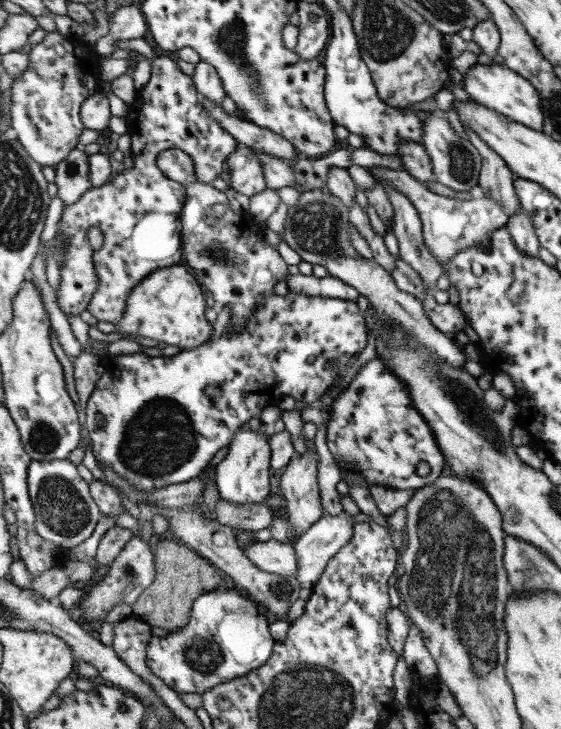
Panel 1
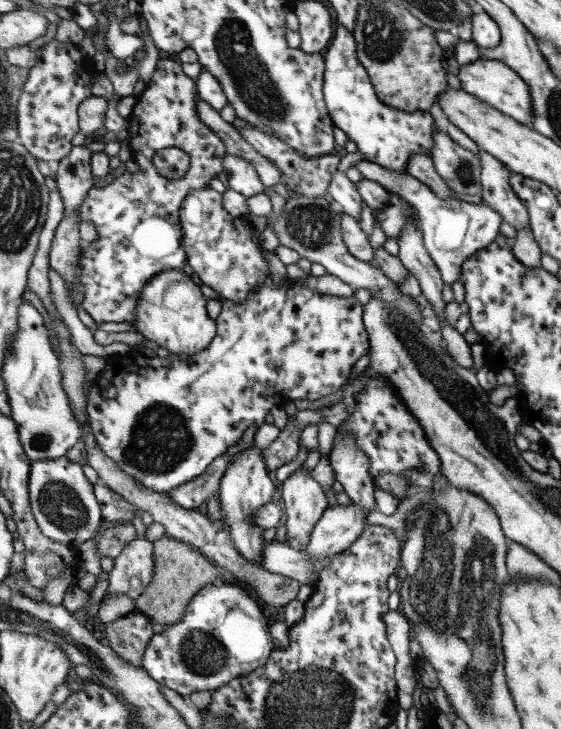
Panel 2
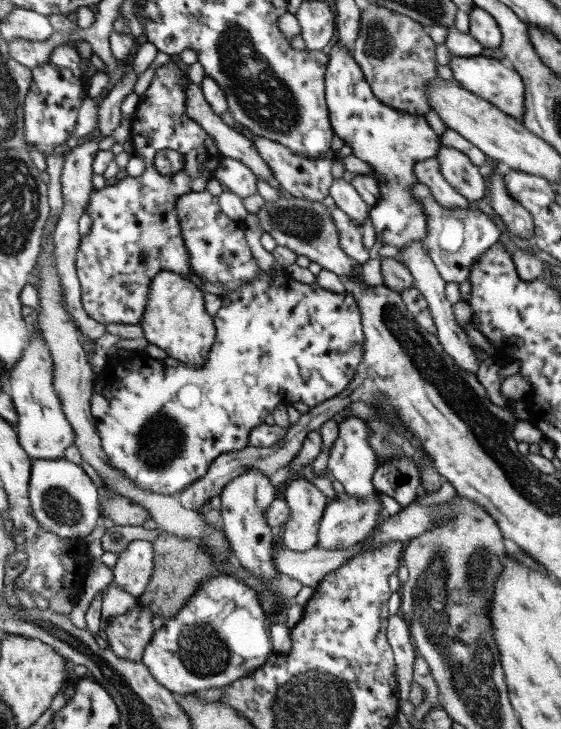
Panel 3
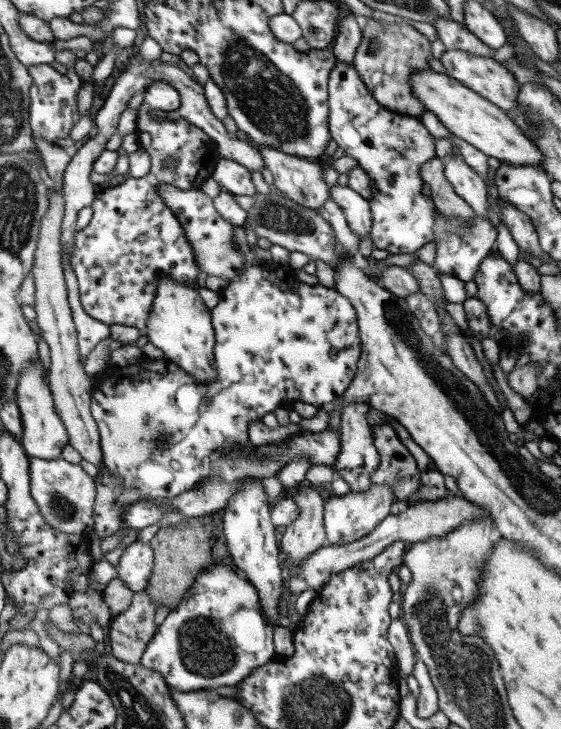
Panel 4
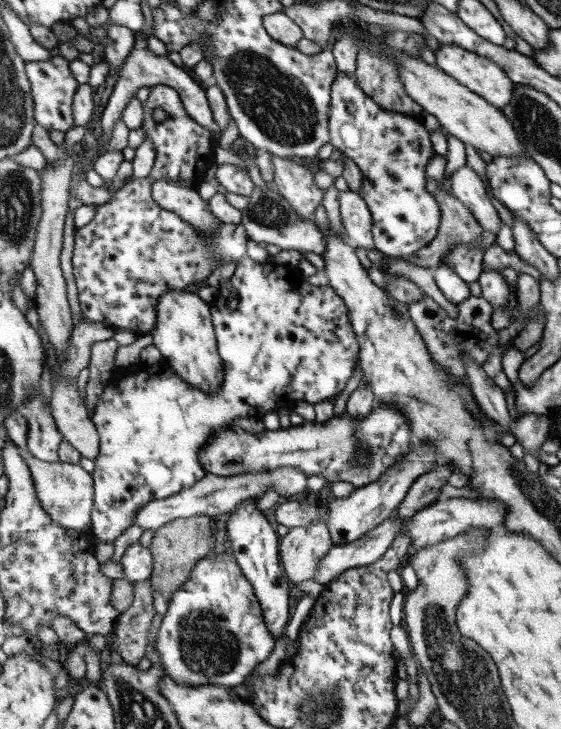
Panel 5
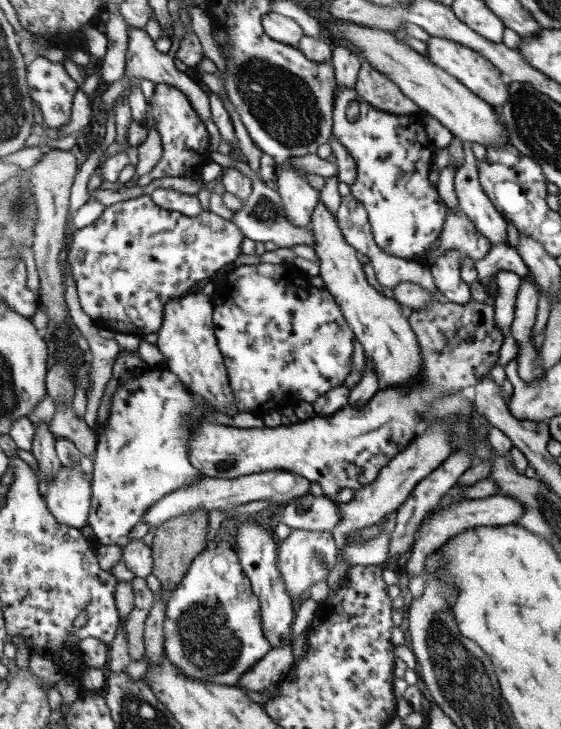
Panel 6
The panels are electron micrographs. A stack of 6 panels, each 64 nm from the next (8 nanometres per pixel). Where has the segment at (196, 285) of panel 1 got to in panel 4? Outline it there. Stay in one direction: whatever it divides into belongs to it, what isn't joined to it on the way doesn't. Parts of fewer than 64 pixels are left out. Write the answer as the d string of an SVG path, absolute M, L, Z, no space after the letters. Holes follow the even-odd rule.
M172 276L160 278L157 299L153 301L151 319L145 331L149 342L160 348L173 362L197 380L210 382L217 378L216 371L216 327L212 321L212 312L205 306L194 283L173 280Z

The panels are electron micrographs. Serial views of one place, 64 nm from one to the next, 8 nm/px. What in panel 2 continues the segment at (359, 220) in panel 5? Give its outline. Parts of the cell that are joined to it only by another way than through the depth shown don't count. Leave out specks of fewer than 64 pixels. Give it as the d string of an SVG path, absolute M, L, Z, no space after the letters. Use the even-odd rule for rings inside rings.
M337 172L333 175L331 185L329 186L328 193L339 205L343 212L359 219L361 212L363 212L363 200L359 193L357 184L351 182L345 172Z

